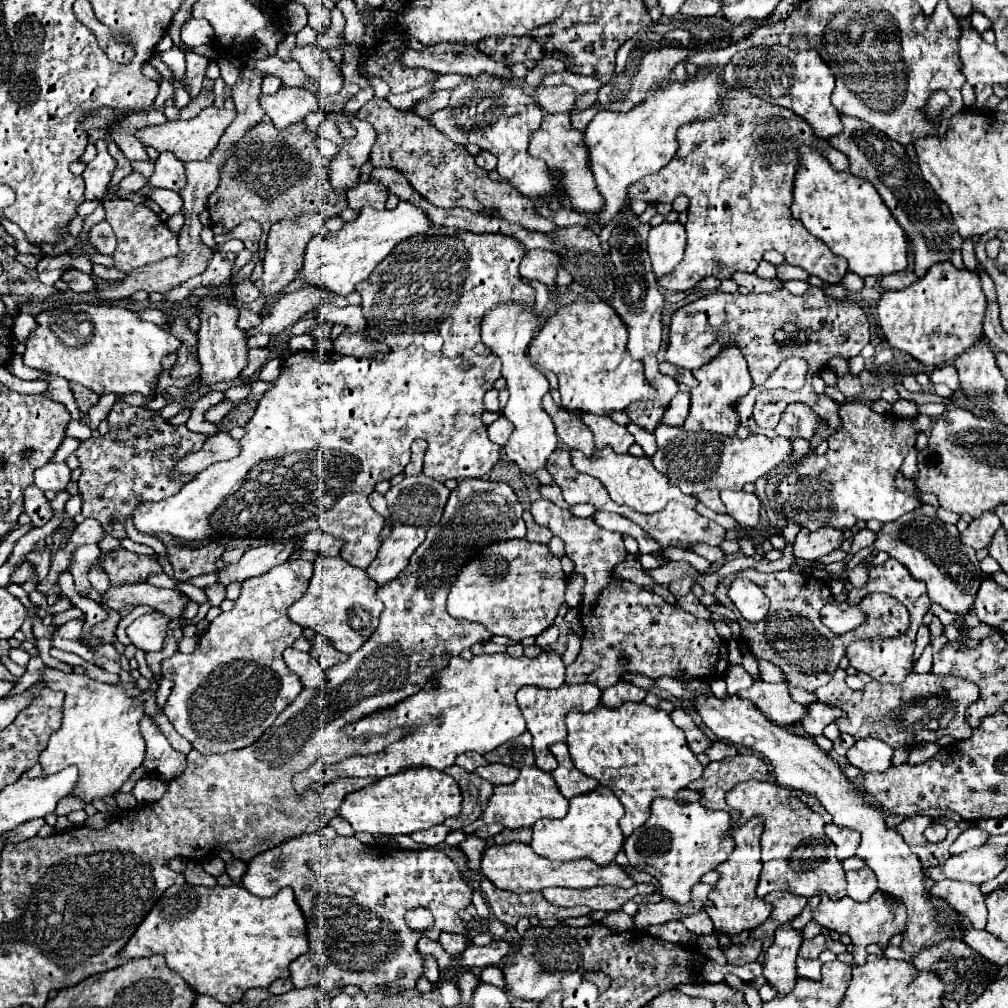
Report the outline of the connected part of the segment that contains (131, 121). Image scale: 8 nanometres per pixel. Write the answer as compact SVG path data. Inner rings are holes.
M160 110L132 112L126 116L126 120L122 120L122 124L114 124L114 128L110 128L110 138L118 144L118 148L124 152L124 156L130 162L150 160L150 156L146 154L146 148L136 138L136 132L146 124L162 124L162 122L166 122L166 116Z

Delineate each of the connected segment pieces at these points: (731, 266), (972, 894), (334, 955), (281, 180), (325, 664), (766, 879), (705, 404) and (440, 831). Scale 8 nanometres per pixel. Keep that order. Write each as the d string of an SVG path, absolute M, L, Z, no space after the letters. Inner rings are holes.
M738 90L730 94L730 100L726 100L726 108L718 112L714 120L684 124L678 130L680 148L676 156L670 160L670 164L660 168L660 172L634 182L628 188L630 202L644 200L650 204L658 204L658 202L674 202L674 198L678 196L686 196L690 200L688 222L686 222L688 244L684 258L678 264L678 268L674 268L674 272L658 278L658 284L666 292L684 292L708 276L714 276L718 280L728 280L738 270L754 272L758 268L760 258L768 250L782 252L788 264L800 266L810 276L818 276L828 284L838 284L840 278L846 274L848 271L846 260L842 256L836 256L820 238L812 236L804 228L804 224L800 224L792 216L790 212L792 190L784 190L784 174L768 174L768 154L770 158L778 158L784 154L774 146L778 142L782 144L784 140L784 124L792 124L786 128L786 136L792 138L792 130L800 130L800 126L796 128L796 124L802 124L802 120L788 108L764 102L762 98L752 96L746 90ZM718 260L722 262L720 268L716 268Z
M940 880L930 890L932 896L946 900L956 912L966 916L974 928L986 926L986 906L984 896L976 884L960 882L960 880Z
M324 826L312 834L298 836L256 856L248 864L248 872L242 878L242 886L256 896L274 896L280 888L290 886L296 902L304 912L308 924L310 950L290 964L290 978L296 988L320 986L326 992L342 986L358 986L364 994L412 990L416 980L424 976L424 956L418 952L418 932L410 930L404 922L404 914L410 908L424 906L434 914L436 932L424 932L430 940L438 940L442 932L468 936L466 924L458 918L458 910L466 908L472 900L472 890L460 876L458 864L440 850L402 850L376 844L362 844L360 840L336 836L332 826Z
M270 122L256 124L254 130L246 132L246 136L236 144L234 154L230 156L230 160L222 168L222 180L220 180L218 188L208 198L208 212L212 216L214 234L224 234L224 230L232 232L244 220L256 220L256 222L262 224L259 258L250 275L252 282L256 282L263 275L263 259L266 251L268 230L270 230L270 226L274 222L290 220L290 218L302 216L302 214L322 214L324 218L336 218L348 206L346 204L346 194L338 192L338 190L334 190L330 186L330 176L328 176L330 174L328 172L330 160L322 158L318 154L318 150L316 150L314 142L312 140L304 140L304 138L308 138L308 134L304 130L304 122L302 124L294 124L294 128L286 128L286 130L276 130L274 124L270 124Z
M320 634L314 636L314 640L312 640L312 648L310 648L310 654L320 662L320 666L322 666L324 670L328 670L330 666L334 666L334 664L338 664L338 662L344 662L344 660L348 658L346 654L338 652L336 648L332 648L332 642L326 640L326 636L322 638Z
M748 780L736 784L728 796L728 806L740 810L740 820L734 828L744 826L750 818L760 816L764 820L762 842L762 872L756 888L756 896L764 898L768 892L786 890L804 898L826 894L832 900L846 896L844 868L834 854L834 844L824 834L824 820L810 806L794 798L794 790L784 788L776 782Z
M728 348L726 352L722 352L722 356L718 356L718 360L712 360L710 364L706 364L706 368L698 368L694 376L698 378L700 384L690 390L690 414L686 418L684 428L706 430L722 436L734 436L740 426L740 416L734 410L734 404L738 396L746 396L746 392L750 392L752 388L746 360L738 352L738 348Z
M438 824L434 828L428 828L426 832L414 832L410 834L410 838L418 844L428 844L428 846L438 846L444 842L444 838L448 836L448 828L444 824Z

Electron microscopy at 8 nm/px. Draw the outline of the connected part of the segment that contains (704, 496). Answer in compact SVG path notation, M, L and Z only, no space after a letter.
M706 490L706 492L700 492L696 498L698 498L704 506L708 506L710 510L714 510L714 512L718 512L718 514L724 514L724 512L726 512L726 506L722 504L718 490Z

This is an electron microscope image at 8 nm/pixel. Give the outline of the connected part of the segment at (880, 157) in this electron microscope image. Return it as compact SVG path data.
M840 116L840 120L844 124L844 130L838 136L832 136L828 142L848 156L850 172L854 176L864 178L876 186L892 216L910 236L910 246L914 252L914 274L922 278L930 266L952 260L952 254L962 248L964 240L958 234L948 204L942 202L932 190L932 186L922 178L918 164L914 164L906 156L904 146L890 140L884 132L872 128L860 118Z

